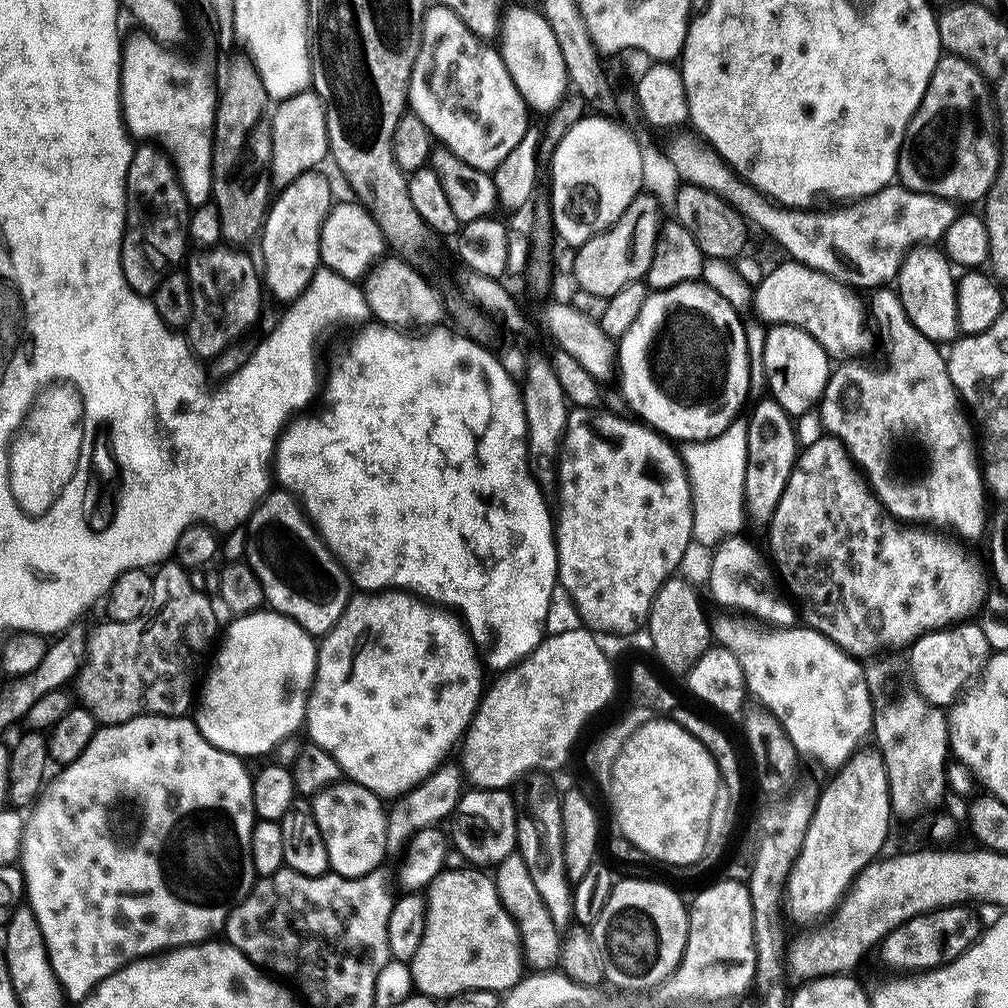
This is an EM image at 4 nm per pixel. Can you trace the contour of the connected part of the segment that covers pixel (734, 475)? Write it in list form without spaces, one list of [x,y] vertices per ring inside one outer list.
[[[737,418],[722,434],[712,440],[693,440],[679,449],[680,459],[688,471],[688,482],[692,485],[692,539],[698,545],[715,549],[723,540],[743,533],[746,525],[746,505],[744,502],[744,483],[746,482],[746,466],[748,465],[748,427],[749,421]]]

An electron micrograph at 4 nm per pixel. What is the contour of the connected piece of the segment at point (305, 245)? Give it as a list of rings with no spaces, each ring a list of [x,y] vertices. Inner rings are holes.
[[[323,171],[304,172],[298,179],[287,185],[284,194],[271,205],[264,221],[264,264],[272,272],[264,272],[263,283],[283,302],[298,299],[308,288],[312,275],[321,267],[320,235],[324,219],[332,209],[332,184],[323,176]]]

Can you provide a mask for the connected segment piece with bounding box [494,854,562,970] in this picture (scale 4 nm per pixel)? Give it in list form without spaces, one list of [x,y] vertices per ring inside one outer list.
[[[518,854],[507,856],[500,864],[495,865],[494,879],[502,906],[511,914],[516,929],[520,932],[520,950],[527,967],[529,964],[529,969],[532,970],[555,969],[560,959],[562,932],[554,926],[554,918],[550,918],[546,902],[542,902],[534,882],[530,879],[526,862]]]

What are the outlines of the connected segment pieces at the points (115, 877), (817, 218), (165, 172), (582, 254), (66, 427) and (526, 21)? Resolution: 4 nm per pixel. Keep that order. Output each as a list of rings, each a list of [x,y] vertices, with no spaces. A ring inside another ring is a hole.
[[[136,716],[132,720],[127,720],[121,724],[109,724],[107,726],[97,727],[94,738],[90,742],[90,746],[86,746],[86,750],[75,760],[69,764],[63,765],[59,769],[60,772],[56,777],[47,781],[46,787],[41,791],[34,807],[27,813],[24,822],[24,837],[22,838],[22,846],[20,847],[19,867],[24,873],[24,886],[26,889],[26,904],[31,908],[36,916],[38,926],[44,935],[44,941],[48,947],[48,961],[52,963],[52,969],[58,979],[60,985],[64,987],[64,995],[69,1001],[79,1002],[84,999],[93,990],[100,985],[106,977],[114,974],[120,968],[125,968],[127,964],[131,964],[137,958],[146,956],[154,956],[165,950],[173,948],[183,948],[190,944],[202,944],[213,939],[212,936],[223,933],[224,926],[228,922],[228,915],[232,912],[237,904],[244,901],[250,894],[252,885],[256,883],[258,877],[254,870],[254,862],[252,861],[252,851],[250,850],[250,842],[252,841],[252,826],[254,823],[254,813],[252,811],[252,776],[250,772],[244,769],[245,761],[241,757],[236,756],[233,752],[227,752],[221,748],[215,748],[210,742],[206,742],[206,738],[198,730],[195,719],[185,718],[182,716]]]
[[[753,184],[740,188],[740,208],[744,208],[741,216],[746,212],[745,220],[752,216],[749,225],[773,236],[795,263],[824,272],[857,290],[891,285],[908,249],[924,241],[943,241],[950,222],[958,215],[953,201],[911,192],[903,186],[889,186],[841,204],[841,208],[828,208],[825,212],[785,208],[763,196]]]
[[[148,142],[141,143],[132,153],[128,171],[128,211],[124,218],[124,240],[120,243],[120,261],[124,277],[135,292],[151,294],[164,276],[185,263],[186,253],[189,251],[188,244],[190,245],[189,219],[190,205],[184,197],[171,159],[159,147]]]
[[[652,195],[636,196],[618,223],[575,249],[576,257],[572,260],[570,272],[579,291],[610,297],[628,284],[635,284],[647,277],[654,258],[656,239],[660,237],[660,209],[662,204]]]
[[[59,383],[47,385],[36,396],[10,445],[8,483],[18,486],[18,503],[30,516],[44,515],[77,475],[80,455],[86,452],[86,421],[80,412],[80,400],[74,390],[63,388]]]
[[[512,8],[508,12],[507,9],[498,28],[499,38],[500,55],[525,104],[533,113],[554,113],[565,99],[564,91],[569,91],[570,81],[566,62],[562,62],[562,50],[558,50],[558,38],[554,38],[554,30],[550,30],[550,22],[546,22],[543,11]]]

